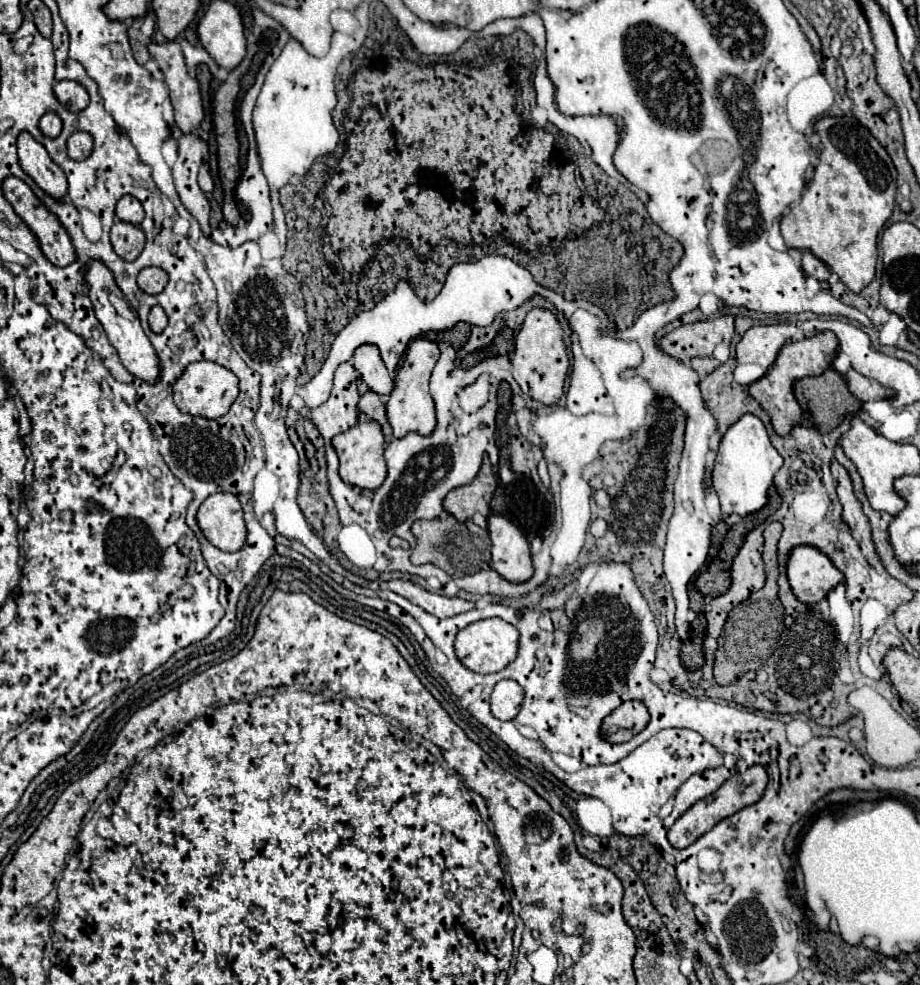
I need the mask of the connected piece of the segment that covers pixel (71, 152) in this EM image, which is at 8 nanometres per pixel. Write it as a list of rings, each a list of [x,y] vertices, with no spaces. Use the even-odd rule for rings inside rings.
[[[74,132],[68,138],[68,156],[72,160],[84,160],[92,152],[92,136],[86,132]]]

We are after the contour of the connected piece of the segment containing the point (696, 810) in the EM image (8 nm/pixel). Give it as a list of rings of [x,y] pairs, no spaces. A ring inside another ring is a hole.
[[[750,766],[746,772],[742,774],[734,774],[730,780],[726,780],[714,794],[698,800],[690,810],[686,810],[674,824],[672,828],[668,830],[668,842],[674,846],[674,848],[686,848],[690,846],[692,842],[696,842],[702,834],[706,834],[714,824],[718,824],[720,820],[736,814],[738,810],[746,808],[746,806],[752,806],[754,802],[758,802],[764,794],[764,788],[766,788],[766,782],[768,782],[768,774],[762,766]]]

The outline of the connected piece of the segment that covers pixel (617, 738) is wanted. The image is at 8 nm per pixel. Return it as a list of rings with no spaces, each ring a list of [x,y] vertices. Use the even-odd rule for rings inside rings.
[[[638,700],[624,702],[622,706],[612,710],[602,720],[600,734],[612,744],[628,742],[638,732],[642,732],[646,728],[648,720],[650,720],[650,716],[648,716],[648,710],[646,710],[646,706],[642,702],[638,702]]]

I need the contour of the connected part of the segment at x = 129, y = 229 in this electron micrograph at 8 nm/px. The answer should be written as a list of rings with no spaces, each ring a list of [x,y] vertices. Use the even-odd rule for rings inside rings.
[[[116,222],[112,226],[112,232],[110,232],[110,240],[112,240],[112,246],[114,246],[114,252],[132,262],[138,258],[138,254],[142,252],[144,248],[144,232],[138,228],[138,226],[132,226],[132,224],[126,224],[126,222]]]

